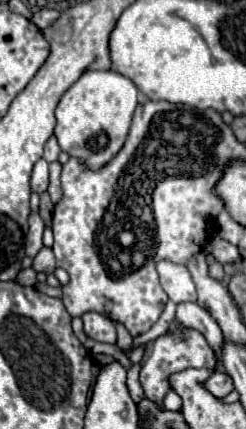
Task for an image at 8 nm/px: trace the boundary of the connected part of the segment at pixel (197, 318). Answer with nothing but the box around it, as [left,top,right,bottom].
[176,302,224,358]

